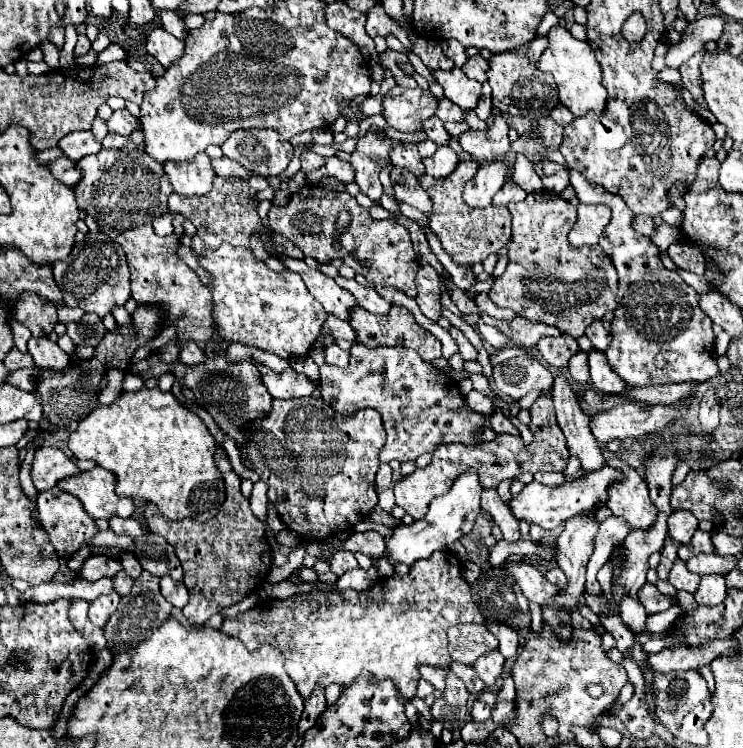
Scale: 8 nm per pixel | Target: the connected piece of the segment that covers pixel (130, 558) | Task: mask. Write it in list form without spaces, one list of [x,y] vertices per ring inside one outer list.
[[[120,551],[120,553],[116,555],[116,559],[122,563],[124,573],[126,573],[128,577],[132,577],[132,579],[138,579],[138,577],[140,577],[140,573],[142,573],[142,565],[140,565],[140,561],[134,557],[134,553]]]

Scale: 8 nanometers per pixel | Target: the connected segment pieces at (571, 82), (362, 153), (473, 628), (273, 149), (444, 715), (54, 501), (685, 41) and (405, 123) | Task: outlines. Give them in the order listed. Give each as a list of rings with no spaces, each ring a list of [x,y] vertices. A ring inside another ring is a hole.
[[[560,25],[552,27],[546,37],[548,37],[548,47],[538,61],[538,69],[554,75],[562,105],[566,105],[576,117],[586,115],[588,111],[600,115],[606,107],[606,89],[602,85],[602,69],[592,53],[592,47],[586,41],[574,39],[570,31]]]
[[[372,127],[366,135],[358,137],[356,149],[350,155],[350,165],[354,167],[354,181],[360,191],[372,201],[380,201],[382,197],[382,183],[378,175],[382,167],[390,165],[390,149],[400,143],[402,141],[388,137],[380,127]]]
[[[464,623],[448,631],[448,649],[454,661],[472,665],[480,655],[498,647],[496,637],[480,623]]]
[[[240,129],[240,131],[232,133],[232,137],[222,145],[222,151],[228,159],[238,161],[250,173],[256,173],[262,177],[282,175],[286,171],[290,159],[294,157],[294,147],[290,145],[290,141],[282,141],[274,129],[248,129],[248,131]]]
[[[444,667],[446,671],[446,689],[444,697],[436,699],[434,705],[430,707],[432,715],[436,721],[440,721],[446,729],[458,731],[466,721],[468,721],[468,697],[470,693],[466,691],[462,679],[454,675],[452,669]]]
[[[54,487],[54,489],[44,491],[44,493],[38,495],[36,507],[38,507],[38,513],[40,513],[40,523],[42,523],[44,531],[50,535],[50,543],[54,545],[54,549],[56,549],[56,553],[58,553],[60,559],[66,561],[78,549],[92,547],[90,539],[98,535],[98,527],[94,523],[94,519],[88,517],[88,513],[84,511],[80,499],[76,499],[74,495],[70,495],[66,491],[60,491],[58,487]]]
[[[708,15],[702,19],[696,19],[690,23],[682,35],[682,41],[678,45],[672,45],[666,53],[666,65],[668,67],[680,67],[684,61],[688,61],[694,53],[704,51],[704,43],[718,41],[724,31],[726,19],[722,15]]]
[[[396,85],[382,99],[382,115],[390,127],[404,133],[416,133],[422,129],[422,123],[434,115],[436,105],[438,101],[430,91]]]

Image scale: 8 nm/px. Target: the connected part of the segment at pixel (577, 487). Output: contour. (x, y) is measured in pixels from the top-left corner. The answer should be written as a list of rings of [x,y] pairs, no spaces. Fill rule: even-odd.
[[[604,465],[602,469],[598,471],[592,471],[592,473],[586,473],[574,481],[564,481],[560,485],[542,485],[538,481],[532,481],[530,485],[524,487],[524,491],[516,497],[512,497],[508,501],[512,513],[516,519],[524,519],[528,523],[536,523],[540,525],[542,529],[554,529],[558,527],[560,523],[568,521],[570,517],[576,517],[576,515],[586,515],[586,513],[592,513],[596,509],[600,509],[602,505],[608,503],[608,491],[614,483],[622,481],[624,475],[620,469],[614,469],[610,465]]]

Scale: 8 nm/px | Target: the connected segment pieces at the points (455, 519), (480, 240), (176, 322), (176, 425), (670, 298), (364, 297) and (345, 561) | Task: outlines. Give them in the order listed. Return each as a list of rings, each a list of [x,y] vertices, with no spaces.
[[[464,473],[444,497],[436,497],[430,503],[430,509],[424,519],[418,519],[412,525],[398,525],[394,529],[392,537],[386,539],[386,551],[380,557],[372,557],[374,565],[378,565],[378,561],[382,557],[386,557],[390,561],[390,565],[396,565],[396,563],[412,565],[420,559],[428,559],[438,549],[442,549],[442,551],[450,549],[456,539],[460,539],[472,531],[474,519],[480,513],[480,491],[482,491],[482,487],[478,483],[476,473]]]
[[[462,159],[460,165],[456,167],[456,173],[446,179],[434,179],[424,175],[420,179],[422,187],[426,193],[432,197],[434,211],[432,217],[428,217],[428,225],[432,233],[440,239],[444,251],[452,257],[452,261],[458,267],[470,267],[474,263],[484,261],[488,255],[500,253],[500,249],[506,247],[510,241],[510,211],[506,207],[484,207],[484,209],[474,209],[468,207],[462,199],[462,191],[468,179],[472,179],[478,171],[478,163],[472,159]]]
[[[102,149],[96,155],[88,155],[76,163],[82,171],[80,183],[74,187],[78,209],[86,211],[98,221],[102,233],[120,243],[130,265],[132,297],[140,305],[156,305],[164,311],[164,323],[160,329],[174,325],[176,339],[182,347],[194,341],[202,351],[216,331],[212,317],[212,293],[204,289],[198,275],[178,257],[176,249],[184,237],[184,217],[174,215],[174,233],[158,237],[152,229],[152,221],[168,213],[168,197],[174,191],[162,165],[152,161],[142,149]]]
[[[142,387],[140,391],[122,393],[114,403],[96,407],[70,435],[68,447],[76,459],[90,459],[96,465],[112,471],[116,475],[116,495],[154,503],[168,519],[178,521],[188,517],[204,523],[218,513],[226,499],[222,473],[216,469],[212,457],[212,449],[216,449],[214,437],[196,413],[190,413],[172,393],[162,393],[158,387]]]
[[[570,171],[570,185],[584,203],[602,203],[612,209],[612,221],[600,237],[600,247],[612,257],[620,277],[618,309],[612,319],[612,343],[606,349],[610,367],[618,377],[628,383],[670,385],[684,381],[704,383],[718,375],[714,361],[714,333],[712,321],[702,313],[698,293],[684,283],[676,271],[668,271],[662,265],[660,249],[644,235],[632,229],[634,213],[624,199],[608,193],[600,185],[592,185],[582,173]]]
[[[338,275],[334,281],[336,281],[342,289],[350,291],[350,293],[354,295],[356,303],[358,303],[360,307],[368,309],[370,313],[386,313],[386,311],[390,309],[390,303],[384,301],[384,299],[374,291],[374,287],[364,287],[364,285],[360,285],[360,283],[356,283],[354,279],[346,279],[346,277],[340,277],[340,275]]]
[[[350,552],[350,556],[336,556],[330,561],[331,571],[338,577],[358,567],[358,562],[352,552]]]

